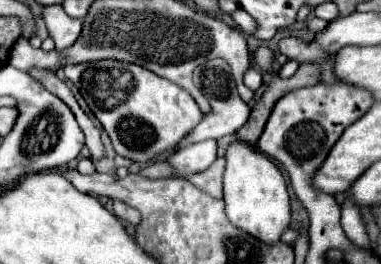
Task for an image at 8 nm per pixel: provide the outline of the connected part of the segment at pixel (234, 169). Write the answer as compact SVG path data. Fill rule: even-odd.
M235 142L227 148L227 168L225 168L225 210L231 224L249 232L253 238L261 240L267 246L281 242L283 232L291 224L291 202L287 194L287 184L281 170L273 164L271 158L257 152L251 146Z

